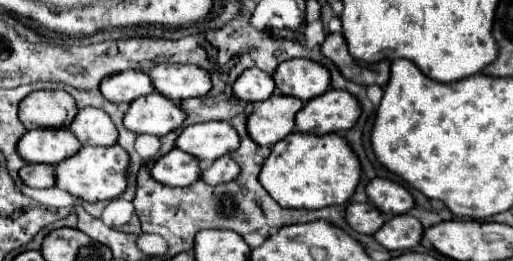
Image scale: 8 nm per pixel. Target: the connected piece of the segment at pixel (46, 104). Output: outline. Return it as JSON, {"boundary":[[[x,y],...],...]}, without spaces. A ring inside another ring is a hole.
{"boundary":[[[61,89],[33,91],[19,105],[19,119],[27,129],[69,127],[77,113],[75,99]]]}

